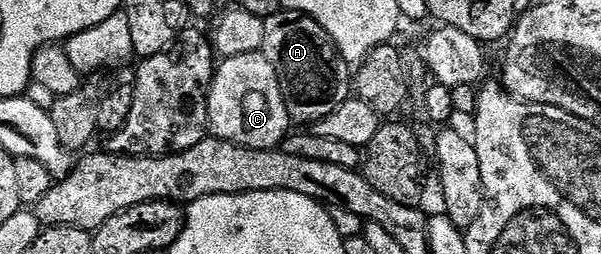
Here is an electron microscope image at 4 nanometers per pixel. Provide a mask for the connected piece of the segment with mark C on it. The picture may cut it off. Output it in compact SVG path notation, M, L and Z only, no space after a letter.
M263 51L225 57L217 64L208 88L208 127L211 136L251 149L275 149L290 132L282 87Z

